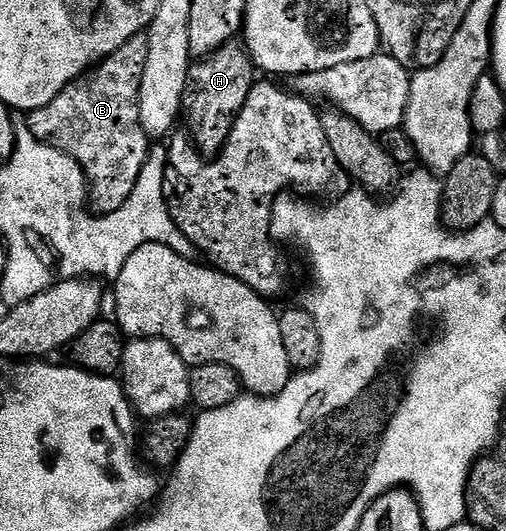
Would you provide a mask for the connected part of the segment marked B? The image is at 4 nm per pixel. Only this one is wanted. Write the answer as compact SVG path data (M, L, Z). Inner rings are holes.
M143 33L120 45L116 53L112 53L85 75L79 77L76 80L77 86L82 86L82 92L79 95L73 95L73 90L64 90L47 107L42 108L37 116L45 142L59 147L82 166L82 172L86 174L88 184L89 206L100 215L110 215L116 209L120 209L124 201L128 201L140 175L140 169L146 164L146 157L150 154L152 143L140 125L140 109L138 108L140 81L144 77L144 65L147 61L148 37Z

